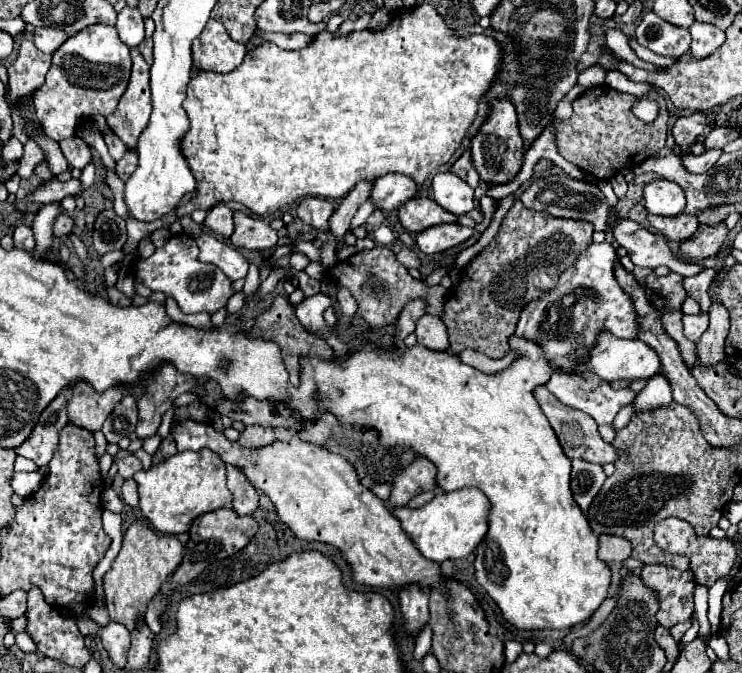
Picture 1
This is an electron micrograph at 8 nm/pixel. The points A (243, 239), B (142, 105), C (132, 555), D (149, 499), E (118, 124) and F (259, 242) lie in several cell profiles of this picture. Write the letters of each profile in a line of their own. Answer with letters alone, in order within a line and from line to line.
A F
B E
C
D

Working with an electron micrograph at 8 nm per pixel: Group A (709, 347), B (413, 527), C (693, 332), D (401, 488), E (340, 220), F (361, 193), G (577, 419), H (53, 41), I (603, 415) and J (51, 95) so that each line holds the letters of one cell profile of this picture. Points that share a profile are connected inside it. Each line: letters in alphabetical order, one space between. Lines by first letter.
A
B
C
D
E F
G
H
I
J

